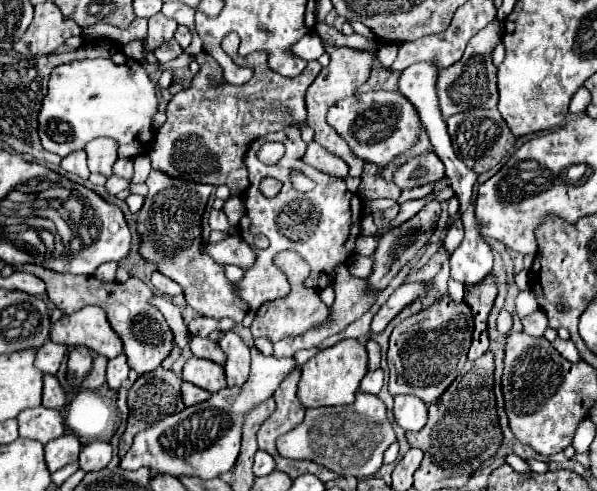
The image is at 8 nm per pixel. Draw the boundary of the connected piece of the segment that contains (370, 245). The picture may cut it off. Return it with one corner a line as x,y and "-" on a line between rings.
359,236
357,238
357,254
371,256
377,248
377,236

